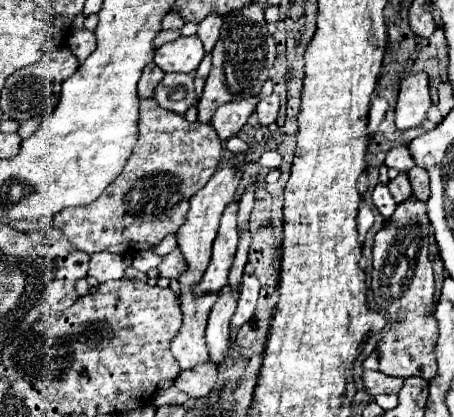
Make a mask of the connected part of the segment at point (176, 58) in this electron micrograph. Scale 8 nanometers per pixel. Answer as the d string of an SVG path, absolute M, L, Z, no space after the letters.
M182 36L176 42L164 44L156 50L154 62L162 72L184 72L190 74L198 68L204 58L204 46L198 36Z

